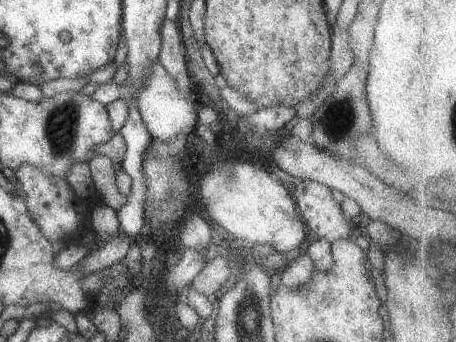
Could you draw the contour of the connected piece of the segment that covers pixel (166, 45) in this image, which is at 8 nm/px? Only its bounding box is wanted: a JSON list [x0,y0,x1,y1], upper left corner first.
[158,17,192,95]

